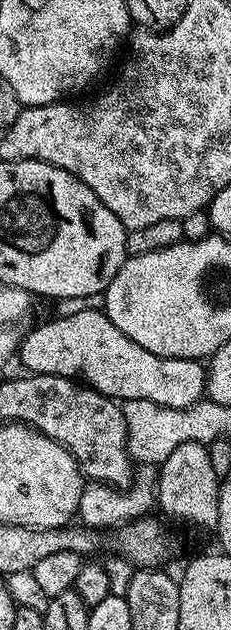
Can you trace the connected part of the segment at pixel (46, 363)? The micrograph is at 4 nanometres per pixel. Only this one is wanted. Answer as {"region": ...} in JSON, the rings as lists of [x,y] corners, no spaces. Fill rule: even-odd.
{"region":[[[93,309],[92,311],[76,311],[76,315],[68,315],[63,312],[55,321],[46,321],[43,325],[38,325],[30,334],[23,336],[20,341],[20,358],[22,357],[23,370],[30,373],[43,373],[44,375],[56,375],[57,377],[68,377],[77,379],[79,382],[85,383],[89,388],[95,389],[97,393],[103,393],[105,397],[113,397],[119,403],[128,400],[146,399],[154,403],[163,404],[164,407],[188,409],[194,404],[201,401],[206,392],[206,371],[207,366],[202,361],[179,361],[177,359],[167,359],[165,357],[157,357],[152,355],[152,351],[144,351],[144,347],[140,347],[140,343],[132,343],[132,339],[128,339],[128,335],[124,335],[124,331],[120,331],[120,327],[116,327],[116,323],[112,323],[112,319],[108,319],[108,315],[102,309]]]}

